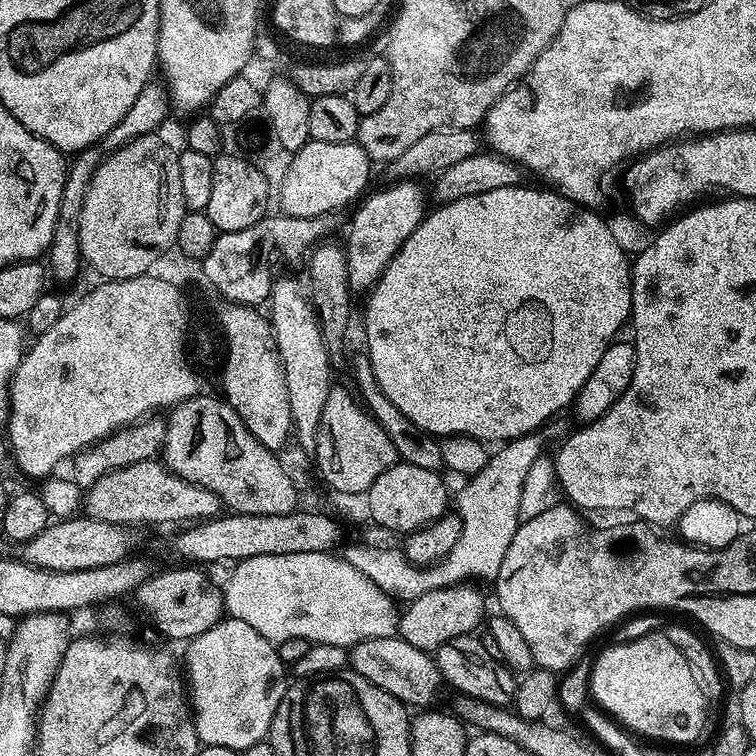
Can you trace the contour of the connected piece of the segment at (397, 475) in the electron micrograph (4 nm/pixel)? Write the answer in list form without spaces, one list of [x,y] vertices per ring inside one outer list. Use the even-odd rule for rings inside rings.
[[[397,462],[394,466],[390,466],[382,474],[378,474],[378,478],[374,478],[374,482],[368,488],[370,498],[370,514],[375,523],[380,523],[382,527],[389,528],[390,531],[396,532],[399,528],[412,529],[425,528],[428,524],[435,523],[441,516],[445,515],[450,508],[450,500],[448,504],[448,488],[444,485],[444,480],[439,471],[431,472],[422,469],[420,466],[414,466],[403,462]]]

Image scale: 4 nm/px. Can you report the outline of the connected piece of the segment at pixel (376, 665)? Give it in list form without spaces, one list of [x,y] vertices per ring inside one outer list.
[[[399,635],[387,636],[386,638],[370,638],[369,640],[363,640],[362,642],[358,642],[357,644],[352,645],[350,649],[350,668],[351,671],[357,672],[359,676],[362,678],[366,678],[366,682],[370,682],[374,686],[378,687],[379,690],[386,690],[386,693],[392,694],[394,698],[398,699],[405,706],[411,706],[413,709],[416,708],[424,708],[427,709],[429,706],[427,704],[432,704],[436,700],[436,695],[440,692],[440,686],[442,687],[442,679],[440,677],[439,666],[436,665],[435,659],[429,653],[423,652],[415,646],[410,646],[410,643],[406,642]]]

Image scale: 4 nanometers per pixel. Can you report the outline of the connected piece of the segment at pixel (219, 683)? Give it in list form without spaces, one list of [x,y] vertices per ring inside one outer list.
[[[222,618],[213,628],[206,630],[206,634],[198,634],[187,641],[186,648],[186,680],[190,685],[190,703],[195,709],[196,732],[200,735],[201,745],[226,746],[240,754],[244,749],[261,743],[267,737],[274,714],[290,683],[289,677],[284,677],[286,665],[279,658],[277,645],[262,638],[262,634],[258,634],[254,626],[246,626],[246,622]]]

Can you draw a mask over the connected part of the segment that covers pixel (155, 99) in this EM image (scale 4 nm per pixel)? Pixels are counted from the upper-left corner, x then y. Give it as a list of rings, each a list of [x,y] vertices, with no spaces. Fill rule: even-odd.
[[[149,82],[142,86],[142,94],[134,98],[134,103],[130,105],[130,110],[126,110],[126,115],[110,134],[101,138],[99,144],[94,144],[90,148],[84,148],[71,157],[64,173],[64,185],[62,186],[62,202],[58,202],[58,218],[54,222],[54,234],[52,244],[46,253],[46,264],[50,269],[50,276],[56,280],[72,280],[82,269],[82,257],[80,255],[80,239],[78,230],[80,229],[80,219],[82,218],[82,202],[86,202],[86,190],[94,178],[102,161],[107,158],[109,152],[126,146],[132,140],[137,140],[140,136],[150,136],[157,131],[156,127],[168,116],[168,104],[170,105],[170,92],[163,83]]]

